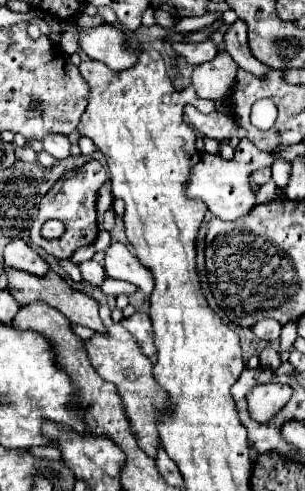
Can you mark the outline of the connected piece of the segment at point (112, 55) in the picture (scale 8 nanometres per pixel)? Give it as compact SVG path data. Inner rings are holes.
M65 19L65 21L59 21L59 27L63 33L69 29L77 29L79 47L91 59L109 65L113 71L133 67L133 63L137 61L137 55L133 51L127 51L125 35L121 33L121 29L117 29L111 23L101 23L97 27L79 31L79 25L75 19Z

